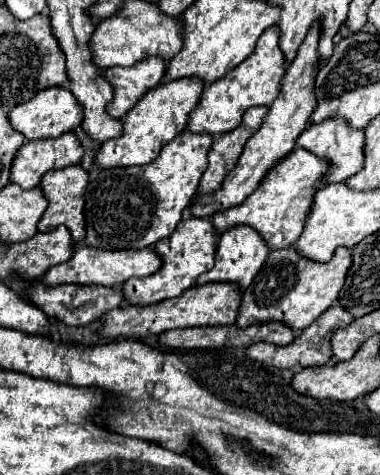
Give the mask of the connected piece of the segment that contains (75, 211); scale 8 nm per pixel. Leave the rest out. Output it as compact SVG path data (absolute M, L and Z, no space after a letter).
M71 165L65 169L57 169L57 171L49 171L43 175L39 187L45 195L45 199L49 201L47 211L43 213L37 229L41 233L55 229L57 225L65 225L73 237L75 243L81 243L85 239L85 219L83 219L83 193L85 193L85 185L87 185L87 171L81 165Z

